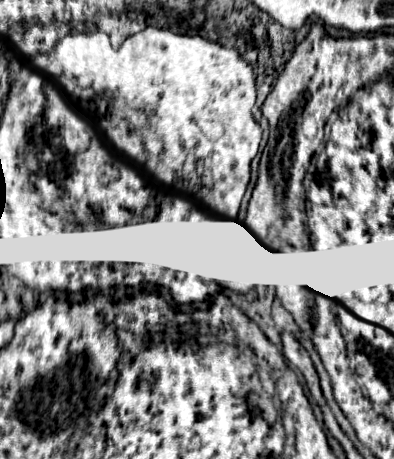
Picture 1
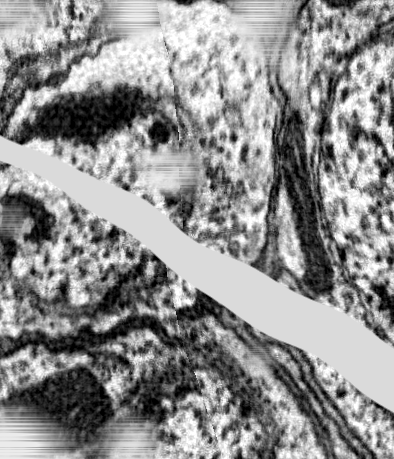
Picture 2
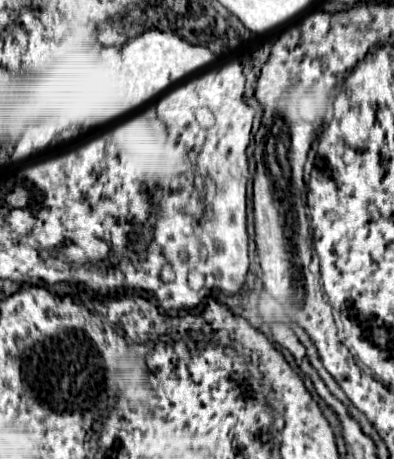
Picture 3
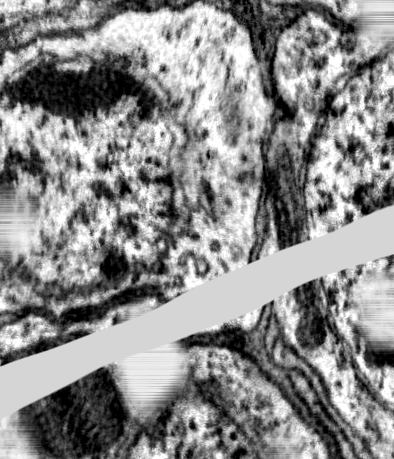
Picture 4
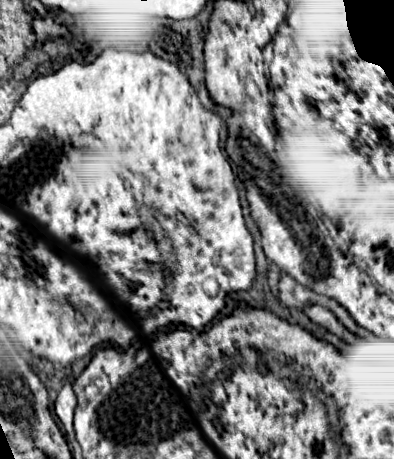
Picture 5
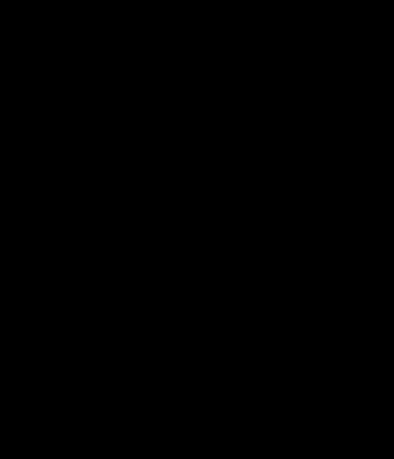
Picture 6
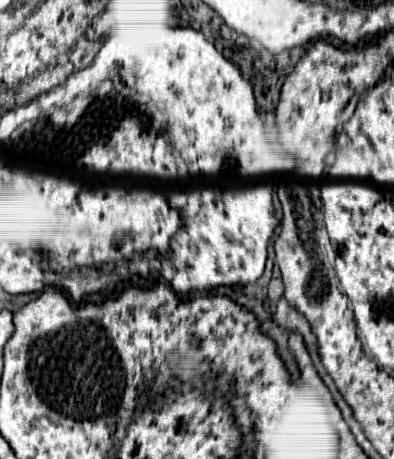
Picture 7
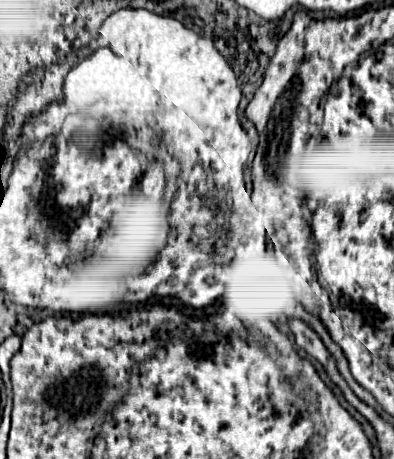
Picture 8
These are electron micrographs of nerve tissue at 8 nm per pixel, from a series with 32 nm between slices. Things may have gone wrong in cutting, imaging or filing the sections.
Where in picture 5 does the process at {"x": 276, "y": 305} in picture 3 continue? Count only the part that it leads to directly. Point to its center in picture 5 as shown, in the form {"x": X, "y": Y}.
{"x": 295, "y": 296}

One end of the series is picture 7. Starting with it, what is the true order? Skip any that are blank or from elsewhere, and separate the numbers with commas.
7, 4, 5, 2, 3, 1, 8

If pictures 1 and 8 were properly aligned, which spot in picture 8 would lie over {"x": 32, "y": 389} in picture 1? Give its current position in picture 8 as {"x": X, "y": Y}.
{"x": 52, "y": 384}

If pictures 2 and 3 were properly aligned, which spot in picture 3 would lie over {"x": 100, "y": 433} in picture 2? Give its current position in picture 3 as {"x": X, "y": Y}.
{"x": 106, "y": 403}

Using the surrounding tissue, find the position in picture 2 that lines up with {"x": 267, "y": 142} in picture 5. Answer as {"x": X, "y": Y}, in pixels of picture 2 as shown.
{"x": 307, "y": 150}

